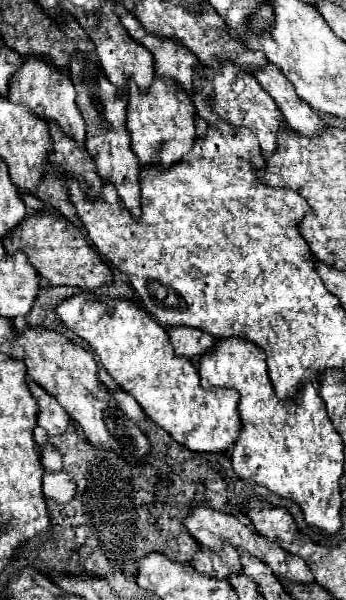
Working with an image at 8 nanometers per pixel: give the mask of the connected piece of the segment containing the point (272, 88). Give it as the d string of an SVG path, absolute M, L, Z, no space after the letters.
M267 63L263 69L253 69L253 75L261 83L265 93L273 97L281 115L291 125L291 129L311 137L313 133L325 127L321 117L303 99L297 97L293 85L287 81L287 77L283 77L279 67Z

